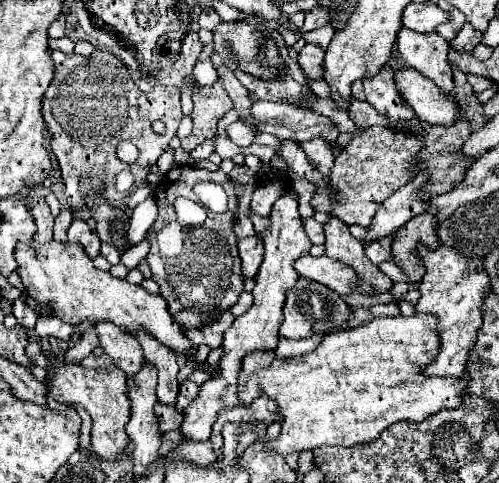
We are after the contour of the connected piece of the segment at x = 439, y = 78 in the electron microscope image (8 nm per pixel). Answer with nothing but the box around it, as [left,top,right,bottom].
[396,27,454,95]

